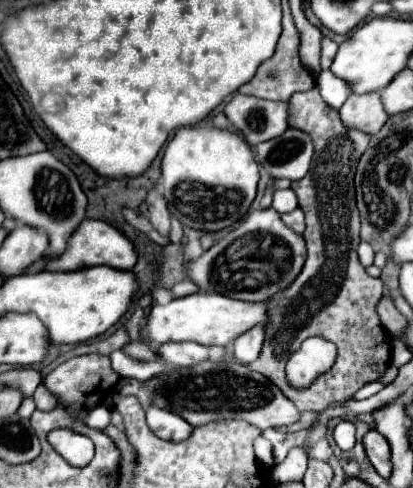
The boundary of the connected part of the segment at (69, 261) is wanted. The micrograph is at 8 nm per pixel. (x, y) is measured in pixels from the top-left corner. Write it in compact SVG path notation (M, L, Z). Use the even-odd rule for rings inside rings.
M85 219L77 227L73 237L69 239L69 247L59 259L55 259L53 263L47 263L47 259L39 259L39 261L35 261L35 265L29 267L29 271L41 271L41 269L75 271L75 269L83 269L83 267L95 267L95 265L109 265L115 269L133 269L135 263L137 263L137 249L121 231L117 231L115 227L111 227L105 221Z

